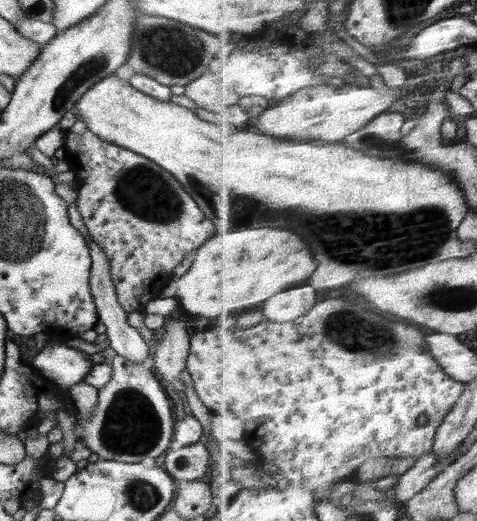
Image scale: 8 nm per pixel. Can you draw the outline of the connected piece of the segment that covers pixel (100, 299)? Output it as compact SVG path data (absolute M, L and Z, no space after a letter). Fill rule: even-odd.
M93 240L87 242L91 256L91 271L90 271L90 290L93 301L96 307L99 321L106 326L106 335L108 345L111 347L112 354L118 354L122 357L127 357L134 363L142 364L144 359L150 355L150 349L146 340L134 327L130 327L127 323L127 313L118 305L116 291L114 291L114 283L112 283L112 275L110 275L110 265L108 265L108 257L106 253L96 245Z

